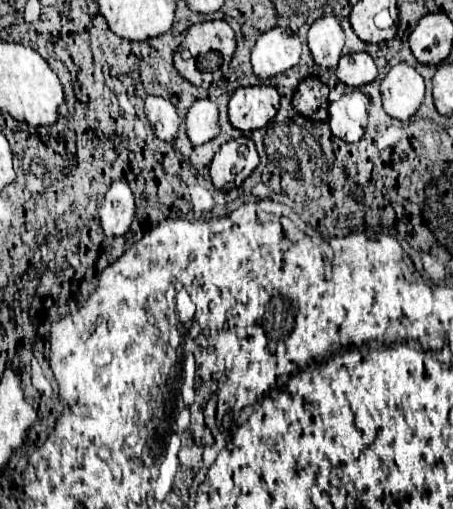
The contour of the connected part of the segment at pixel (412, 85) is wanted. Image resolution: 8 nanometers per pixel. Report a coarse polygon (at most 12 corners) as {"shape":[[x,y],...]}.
{"shape":[[407,62],[381,82],[383,108],[409,120],[423,102],[423,76]]}

